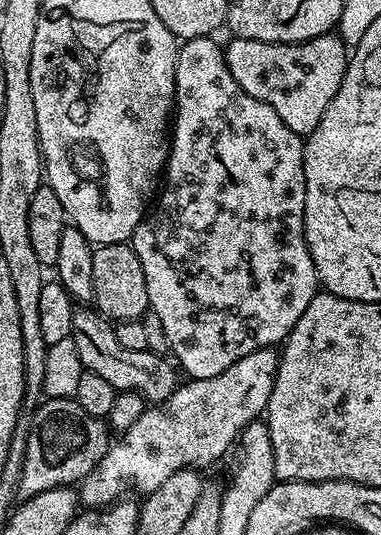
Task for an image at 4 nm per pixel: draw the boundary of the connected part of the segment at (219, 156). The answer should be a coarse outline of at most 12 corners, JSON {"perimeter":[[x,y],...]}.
{"perimeter":[[179,47],[132,247],[191,380],[319,291],[304,140]]}

